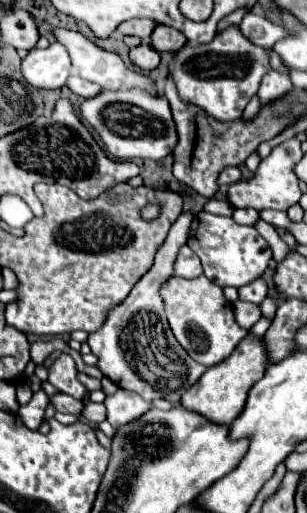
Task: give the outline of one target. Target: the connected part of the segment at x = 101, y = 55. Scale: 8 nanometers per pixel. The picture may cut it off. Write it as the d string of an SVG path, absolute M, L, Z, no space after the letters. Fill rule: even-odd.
M55 29L55 37L57 41L61 41L63 45L67 45L69 49L69 55L71 55L71 61L73 61L73 69L75 73L85 79L85 81L91 81L91 83L97 83L101 85L101 89L109 89L109 91L121 91L121 89L143 89L151 95L159 95L159 87L153 79L149 79L147 75L143 73L137 73L137 71L131 71L129 67L125 67L123 59L115 53L115 51L107 51L103 47L99 47L97 43L93 43L91 39L87 39L85 35L77 33L77 31L67 31L67 29Z

